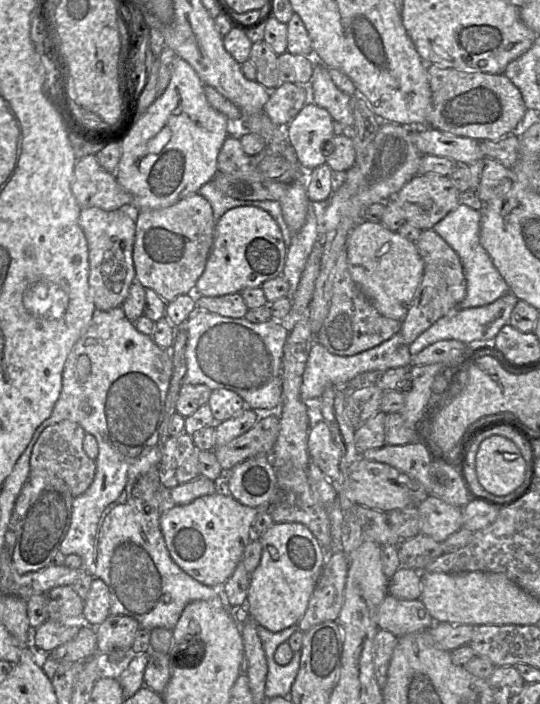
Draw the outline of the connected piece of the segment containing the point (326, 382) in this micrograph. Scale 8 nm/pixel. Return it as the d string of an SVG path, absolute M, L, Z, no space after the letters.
M398 333L380 345L354 356L338 356L332 354L324 346L315 341L309 351L302 377L300 390L302 400L307 401L310 399L319 399L327 388L331 386L343 387L349 381L362 373L371 371L383 373L387 371L387 357L391 355L402 343L402 336Z

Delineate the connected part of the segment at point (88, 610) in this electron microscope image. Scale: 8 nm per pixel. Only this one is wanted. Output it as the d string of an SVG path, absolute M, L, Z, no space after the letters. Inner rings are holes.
M93 578L87 597L84 600L83 616L86 623L97 627L110 615L110 592L100 578Z

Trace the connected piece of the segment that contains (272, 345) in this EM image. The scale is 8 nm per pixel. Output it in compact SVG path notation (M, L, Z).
M196 310L184 324L188 332L186 346L186 374L181 385L202 384L211 390L226 389L238 394L248 408L260 414L278 412L283 399L282 357L291 330L285 321L273 318L264 323L252 323L243 318L224 317L208 311Z

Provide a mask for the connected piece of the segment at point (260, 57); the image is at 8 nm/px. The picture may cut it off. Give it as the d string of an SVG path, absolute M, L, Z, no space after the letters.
M264 40L252 44L249 61L256 68L256 81L267 90L273 90L281 84L278 75L278 55Z

